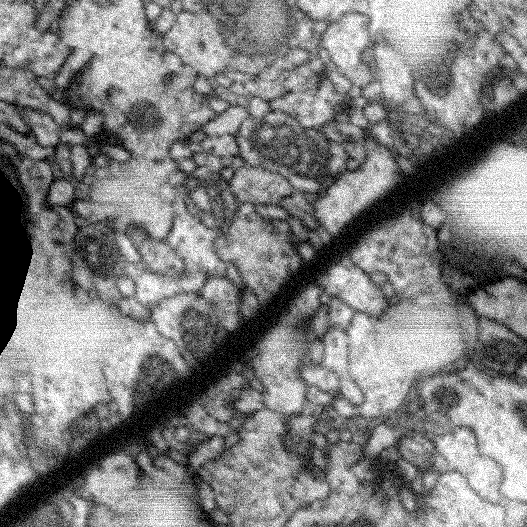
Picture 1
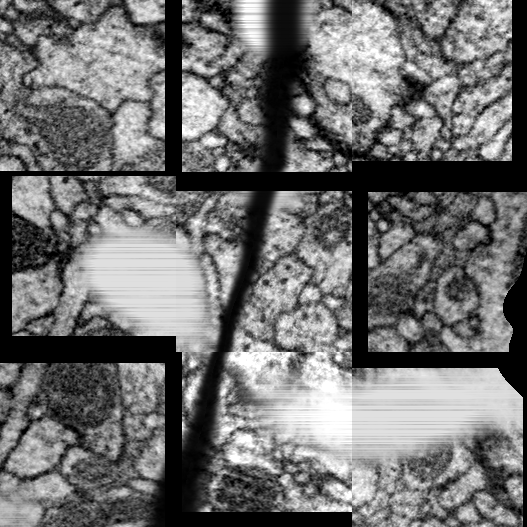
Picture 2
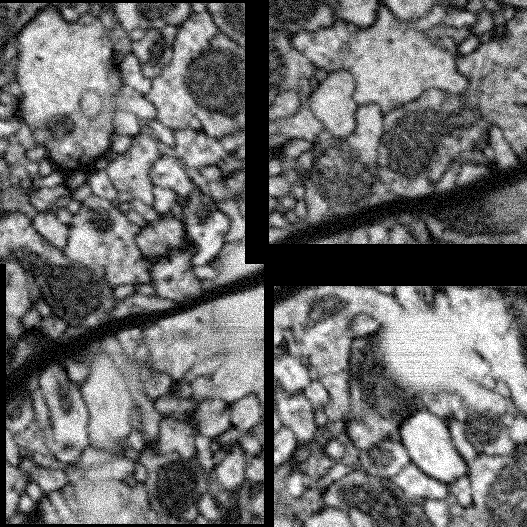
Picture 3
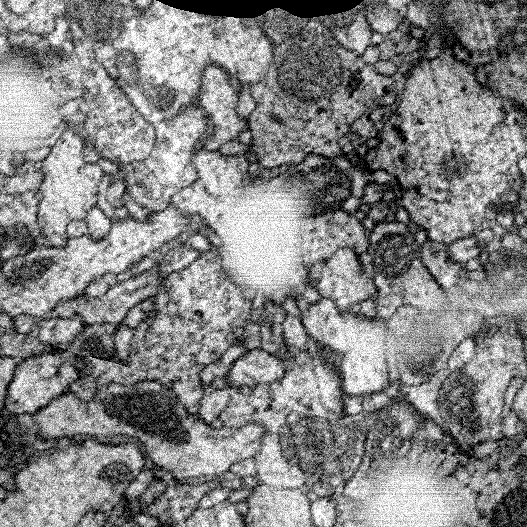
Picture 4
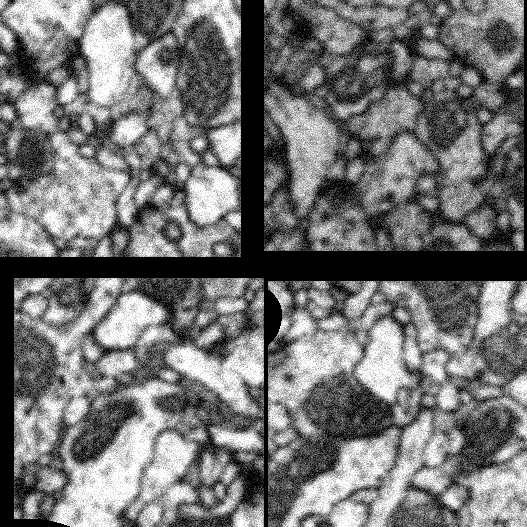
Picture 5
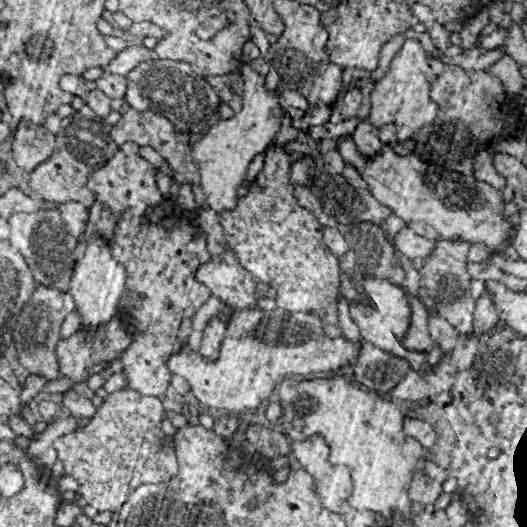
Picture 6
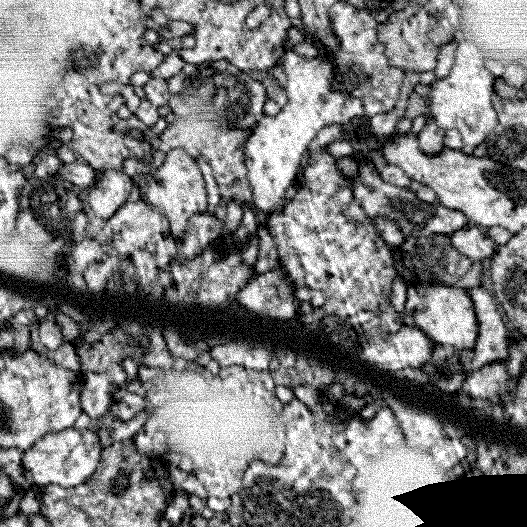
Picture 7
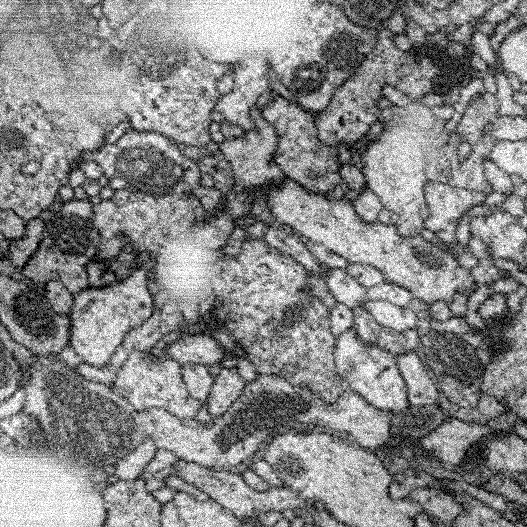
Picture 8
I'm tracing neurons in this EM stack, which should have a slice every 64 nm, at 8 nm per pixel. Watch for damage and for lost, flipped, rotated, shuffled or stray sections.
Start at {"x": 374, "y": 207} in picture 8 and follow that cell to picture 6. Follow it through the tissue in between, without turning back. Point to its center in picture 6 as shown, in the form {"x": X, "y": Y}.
{"x": 366, "y": 138}

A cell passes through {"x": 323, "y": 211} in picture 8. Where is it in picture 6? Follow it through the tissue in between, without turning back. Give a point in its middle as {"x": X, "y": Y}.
{"x": 460, "y": 209}

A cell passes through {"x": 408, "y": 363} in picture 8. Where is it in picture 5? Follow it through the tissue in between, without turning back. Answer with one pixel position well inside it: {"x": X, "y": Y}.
{"x": 91, "y": 353}

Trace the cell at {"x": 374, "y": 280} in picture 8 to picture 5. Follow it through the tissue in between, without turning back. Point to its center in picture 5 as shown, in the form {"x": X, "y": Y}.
{"x": 435, "y": 451}

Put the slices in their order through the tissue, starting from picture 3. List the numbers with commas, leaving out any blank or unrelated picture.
3, 2, 5, 1, 6, 7, 4, 8

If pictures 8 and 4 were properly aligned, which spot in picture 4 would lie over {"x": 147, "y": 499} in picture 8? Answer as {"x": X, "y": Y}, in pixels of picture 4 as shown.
{"x": 264, "y": 509}

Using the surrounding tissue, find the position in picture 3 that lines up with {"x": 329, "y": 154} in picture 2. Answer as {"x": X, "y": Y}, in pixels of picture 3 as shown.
{"x": 109, "y": 168}

